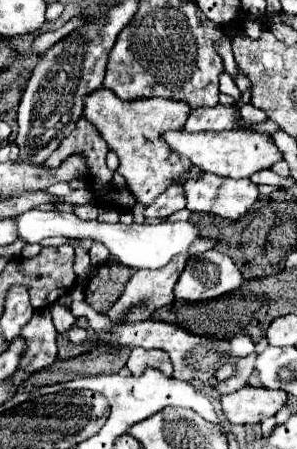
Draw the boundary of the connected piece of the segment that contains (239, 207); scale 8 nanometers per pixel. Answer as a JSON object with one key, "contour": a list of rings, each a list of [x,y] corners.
{"contour":[[[204,173],[198,181],[186,185],[186,209],[212,213],[222,219],[238,221],[260,199],[258,187],[250,179],[226,179]]]}

